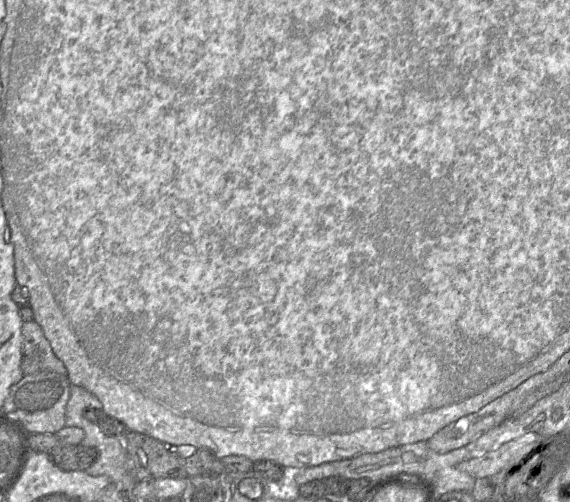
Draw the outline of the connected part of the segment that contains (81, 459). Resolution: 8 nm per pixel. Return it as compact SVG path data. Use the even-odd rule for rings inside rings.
M57 443L51 450L51 459L63 471L84 471L91 466L98 457L95 448L81 444L69 445Z

